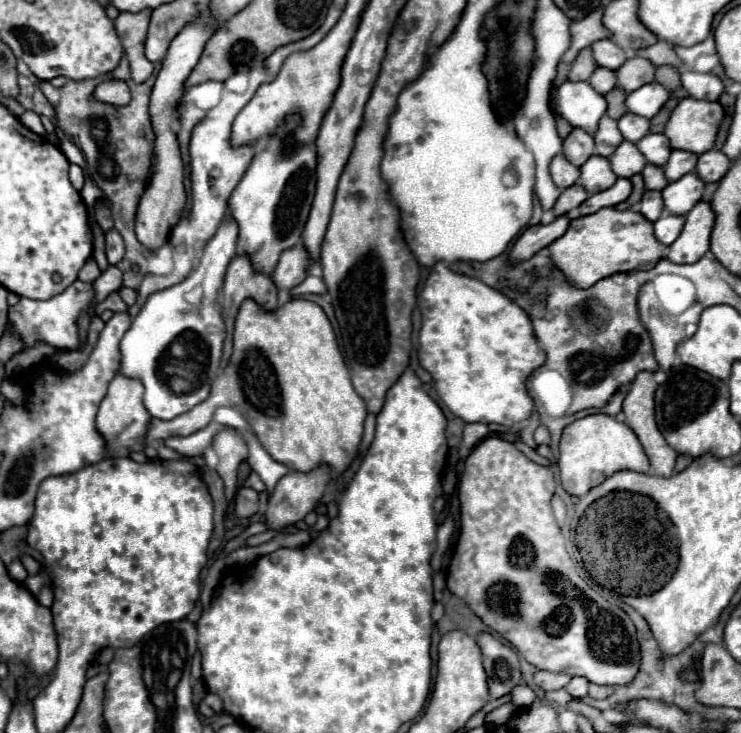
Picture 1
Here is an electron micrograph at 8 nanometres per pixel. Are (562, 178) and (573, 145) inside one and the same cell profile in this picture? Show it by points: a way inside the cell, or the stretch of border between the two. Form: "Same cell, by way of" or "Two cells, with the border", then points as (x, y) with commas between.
Two cells, with the border (562, 154), (575, 167), (579, 168)

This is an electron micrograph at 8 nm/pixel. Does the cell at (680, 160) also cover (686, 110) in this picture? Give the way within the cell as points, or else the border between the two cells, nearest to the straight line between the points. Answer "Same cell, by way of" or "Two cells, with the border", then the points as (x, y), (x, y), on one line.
Two cells, with the border (672, 150), (688, 151), (690, 154), (695, 154), (698, 156)

